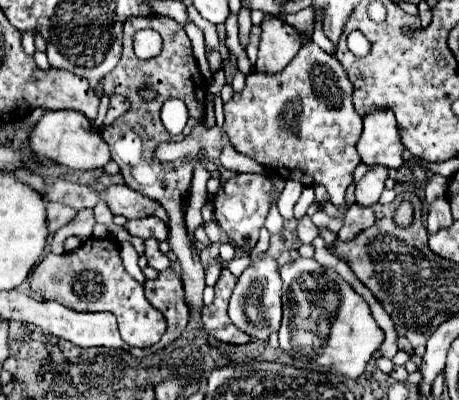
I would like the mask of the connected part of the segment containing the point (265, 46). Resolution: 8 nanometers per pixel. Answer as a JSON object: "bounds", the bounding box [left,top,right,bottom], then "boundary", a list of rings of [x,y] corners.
{"bounds":[255,18,301,74],"boundary":[[[265,18],[259,44],[259,58],[255,64],[255,72],[259,74],[277,74],[281,72],[299,52],[301,44],[295,36],[293,26],[285,26],[279,18]]]}

